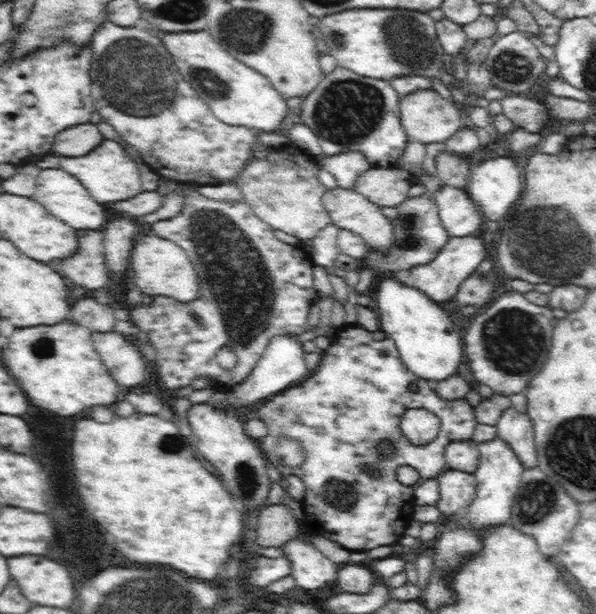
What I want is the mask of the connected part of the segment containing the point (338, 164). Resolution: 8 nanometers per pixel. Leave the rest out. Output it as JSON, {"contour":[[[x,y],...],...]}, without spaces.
{"contour":[[[346,150],[334,155],[324,155],[321,167],[336,178],[339,187],[353,189],[356,179],[373,166],[361,151]]]}

